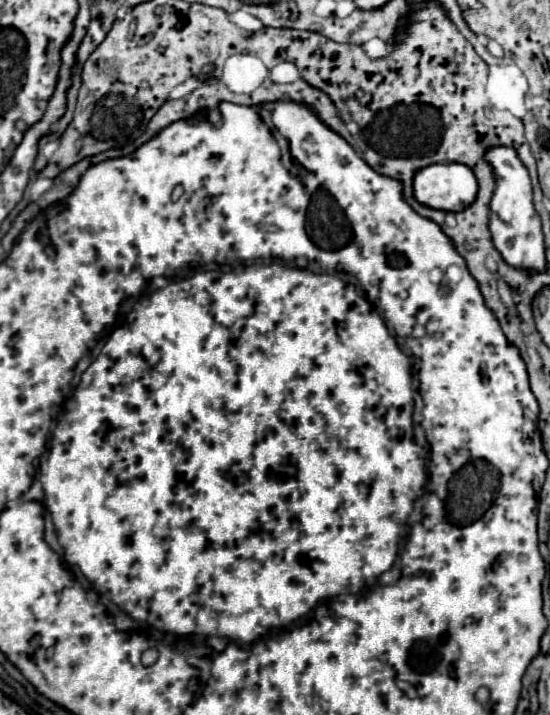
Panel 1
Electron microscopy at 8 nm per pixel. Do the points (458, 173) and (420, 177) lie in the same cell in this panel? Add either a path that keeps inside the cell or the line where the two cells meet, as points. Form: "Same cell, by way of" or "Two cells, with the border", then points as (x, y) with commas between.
Same cell, by way of (439, 177)

